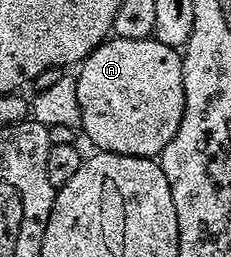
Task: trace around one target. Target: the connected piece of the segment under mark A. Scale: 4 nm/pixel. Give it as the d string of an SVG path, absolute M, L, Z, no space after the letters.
M109 38L105 40L104 43L98 45L94 51L82 61L78 71L75 73L76 89L78 90L78 106L82 110L80 128L82 129L83 135L84 132L88 135L89 142L93 144L91 147L102 152L113 152L114 154L122 154L123 156L159 157L161 150L170 142L170 138L174 138L174 134L178 134L178 126L184 117L184 83L182 82L183 65L184 61L181 53L177 51L177 49L166 46L154 38L146 40L143 40L142 38Z

